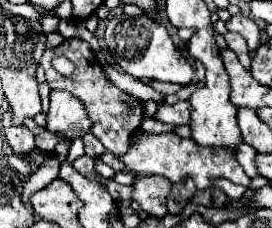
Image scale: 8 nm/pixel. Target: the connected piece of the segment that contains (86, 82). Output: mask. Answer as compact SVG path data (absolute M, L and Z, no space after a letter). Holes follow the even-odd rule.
M65 39L59 47L55 49L47 49L43 53L43 59L41 59L41 67L45 69L45 77L51 85L51 89L65 89L69 91L71 95L75 95L87 109L87 115L89 119L93 121L91 125L91 133L105 145L107 151L111 151L113 155L123 155L129 147L129 137L133 131L139 129L141 121L143 121L143 101L131 97L129 93L125 91L119 91L117 87L113 87L107 77L103 75L101 71L101 65L97 61L97 57L93 55L93 51L89 49L89 45L81 39ZM57 55L63 55L67 57L69 61L73 61L75 65L75 71L65 77L61 73L57 73L53 67L51 67L51 59L57 57Z

